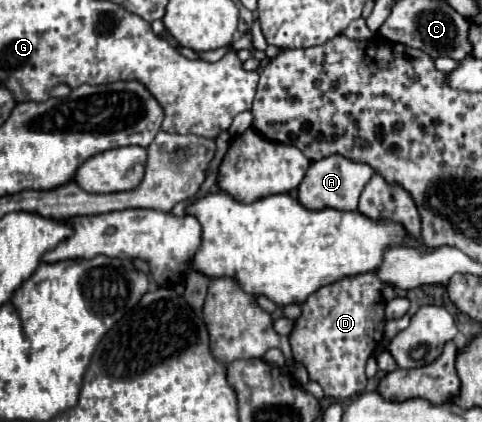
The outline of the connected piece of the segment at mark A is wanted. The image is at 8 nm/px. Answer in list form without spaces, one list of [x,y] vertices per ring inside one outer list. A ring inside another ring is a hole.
[[[325,157],[323,161],[315,161],[309,167],[309,173],[305,175],[305,179],[301,181],[299,189],[297,189],[297,199],[305,209],[313,209],[313,211],[321,211],[325,207],[329,209],[337,209],[337,211],[357,211],[357,203],[359,203],[359,195],[363,191],[363,187],[369,183],[373,175],[373,169],[369,165],[361,165],[361,163],[353,163],[345,157]]]

